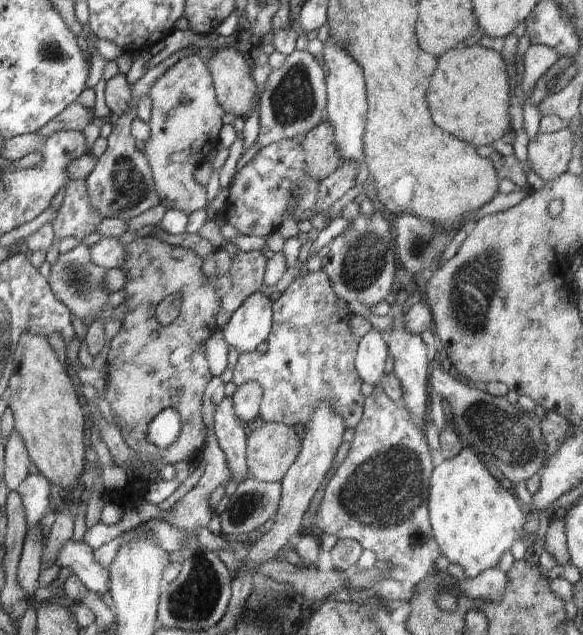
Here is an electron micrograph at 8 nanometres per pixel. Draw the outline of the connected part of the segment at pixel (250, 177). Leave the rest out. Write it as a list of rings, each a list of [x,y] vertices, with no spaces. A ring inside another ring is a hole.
[[[294,140],[275,142],[258,151],[258,154],[238,170],[229,187],[224,213],[225,222],[232,225],[240,236],[270,236],[281,227],[281,218],[289,211],[289,202],[299,199],[298,219],[302,228],[309,217],[318,214],[317,191],[320,181],[306,173],[306,153]]]

